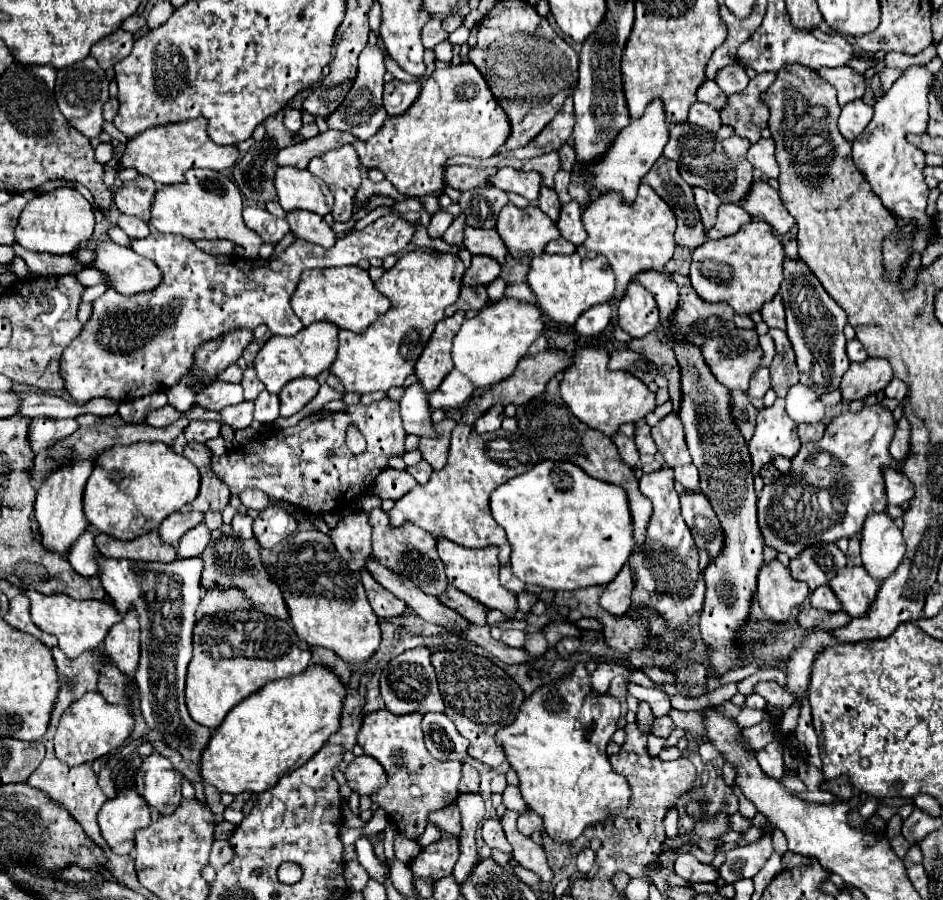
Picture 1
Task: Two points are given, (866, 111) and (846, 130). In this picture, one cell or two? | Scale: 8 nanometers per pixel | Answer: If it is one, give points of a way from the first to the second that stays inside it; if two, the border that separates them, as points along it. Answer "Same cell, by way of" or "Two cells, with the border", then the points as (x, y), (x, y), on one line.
Same cell, by way of (864, 114)

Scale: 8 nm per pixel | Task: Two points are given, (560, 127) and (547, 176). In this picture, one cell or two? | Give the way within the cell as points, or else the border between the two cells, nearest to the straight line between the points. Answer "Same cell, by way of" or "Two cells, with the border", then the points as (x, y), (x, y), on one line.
Two cells, with the border (521, 160), (536, 158), (537, 156), (542, 156), (543, 154), (550, 154), (551, 152), (558, 152)

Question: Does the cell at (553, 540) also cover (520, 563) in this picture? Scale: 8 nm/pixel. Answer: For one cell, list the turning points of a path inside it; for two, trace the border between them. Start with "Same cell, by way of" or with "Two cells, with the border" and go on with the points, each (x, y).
Same cell, by way of (543, 564)

